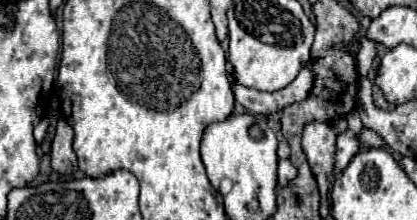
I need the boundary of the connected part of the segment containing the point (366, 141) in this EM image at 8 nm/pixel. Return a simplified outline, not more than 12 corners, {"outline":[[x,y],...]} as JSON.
{"outline":[[362,128],[356,134],[362,148],[384,146],[376,132]]}

